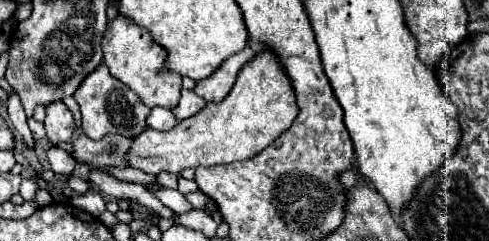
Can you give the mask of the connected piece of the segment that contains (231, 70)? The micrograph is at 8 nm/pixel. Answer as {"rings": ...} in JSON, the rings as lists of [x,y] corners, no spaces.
{"rings":[[[245,47],[241,53],[229,57],[211,77],[199,81],[193,91],[195,91],[199,97],[203,97],[205,101],[215,101],[215,103],[223,101],[223,99],[227,97],[227,93],[231,91],[239,69],[241,69],[253,55],[255,55],[255,51],[253,51],[251,47]]]}

